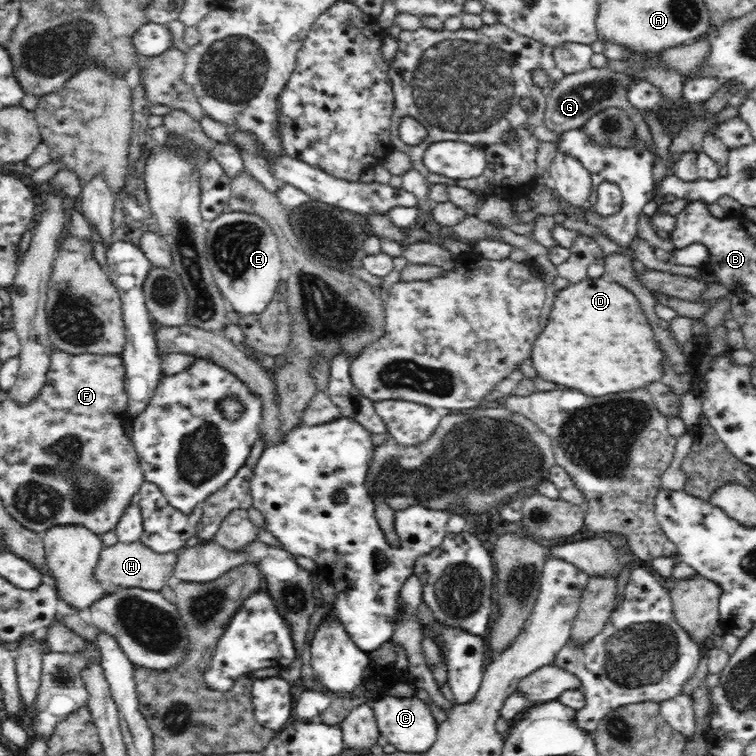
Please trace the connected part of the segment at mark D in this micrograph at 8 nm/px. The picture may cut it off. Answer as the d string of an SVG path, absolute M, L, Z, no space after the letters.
M586 277L576 284L569 284L557 292L548 322L536 337L531 350L531 362L538 376L554 384L576 388L586 396L604 396L616 392L628 392L644 388L650 382L658 382L664 374L662 360L665 353L654 340L654 332L642 314L636 296L624 286L610 279Z

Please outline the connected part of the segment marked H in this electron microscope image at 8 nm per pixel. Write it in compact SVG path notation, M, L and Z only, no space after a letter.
M140 542L109 545L102 550L99 562L92 572L98 582L110 580L119 587L138 587L149 591L160 591L163 586L173 585L177 552L158 553Z

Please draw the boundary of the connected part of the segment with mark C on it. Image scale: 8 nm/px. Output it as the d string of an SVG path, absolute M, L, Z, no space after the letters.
M381 696L368 701L374 711L381 738L400 752L426 752L437 741L438 723L432 715L428 703L418 697L388 697Z

